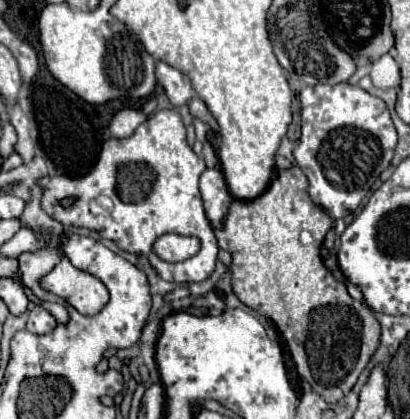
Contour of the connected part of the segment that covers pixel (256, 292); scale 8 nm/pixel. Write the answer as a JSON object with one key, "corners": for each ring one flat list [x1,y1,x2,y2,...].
{"corners":[[299,167,279,171,269,189,253,201,233,201,225,225,215,231,221,249,227,249,233,257,231,287,241,303,259,311,259,315,271,319,281,331,295,367,303,379,319,393,327,403,337,403,351,391,359,373,367,367,381,337,381,327,371,309,355,299,345,289,343,281,337,281,321,259,321,245,325,233,333,225,333,219,317,207,307,193,307,177]]}

